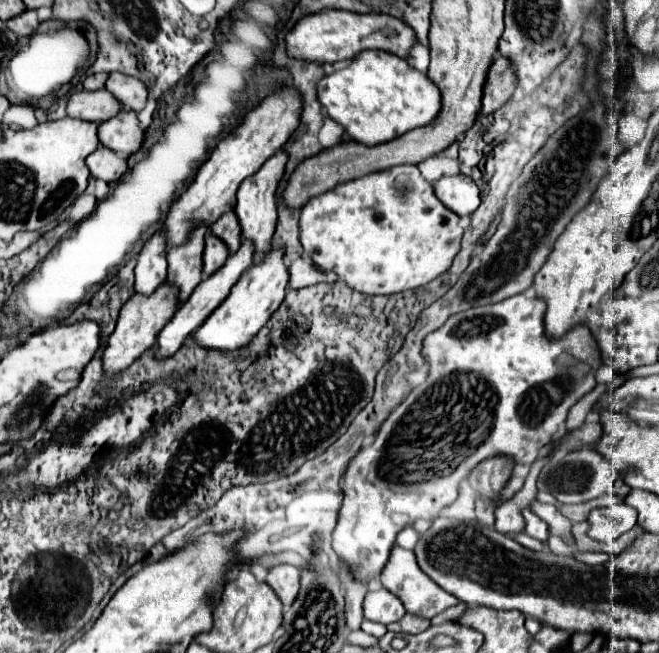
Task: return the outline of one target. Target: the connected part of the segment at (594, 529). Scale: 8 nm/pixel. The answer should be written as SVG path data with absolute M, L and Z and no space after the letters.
M618 503L612 507L596 507L588 515L590 531L588 535L598 541L614 541L622 533L630 531L636 525L638 513L626 503Z

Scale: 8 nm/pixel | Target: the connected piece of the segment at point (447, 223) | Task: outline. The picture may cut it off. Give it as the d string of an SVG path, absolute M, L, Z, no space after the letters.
M396 165L392 169L386 169L386 171L376 171L376 173L370 173L366 177L360 177L360 179L354 179L354 181L348 181L348 183L342 183L338 185L336 189L330 189L322 195L316 195L312 197L300 211L300 243L302 243L302 249L304 253L314 261L314 265L318 265L322 271L334 271L342 281L348 283L348 287L356 289L356 291L362 291L366 295L392 295L392 293L400 293L400 291L406 291L406 289L416 289L416 287L422 287L426 283L430 283L434 277L442 275L450 265L452 265L452 259L456 257L456 253L460 251L460 239L462 239L462 233L464 229L460 227L460 217L450 211L446 205L442 205L438 201L438 197L434 195L434 189L432 185L422 177L422 173L418 171L416 165Z

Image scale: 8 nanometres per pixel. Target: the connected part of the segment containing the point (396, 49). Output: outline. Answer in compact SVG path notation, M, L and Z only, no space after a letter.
M322 9L318 13L302 17L292 27L292 31L288 31L284 43L286 43L286 55L292 59L312 61L312 63L336 63L352 59L366 49L382 49L398 57L408 57L408 51L416 43L416 39L414 31L406 23L390 15L378 15L378 13L362 15L342 9Z

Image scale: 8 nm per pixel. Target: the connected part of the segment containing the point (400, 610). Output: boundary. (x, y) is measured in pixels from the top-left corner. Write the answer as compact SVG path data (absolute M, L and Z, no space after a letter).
M378 587L374 591L366 593L364 599L364 617L382 625L400 621L406 615L406 609L398 595L392 595L384 587Z

